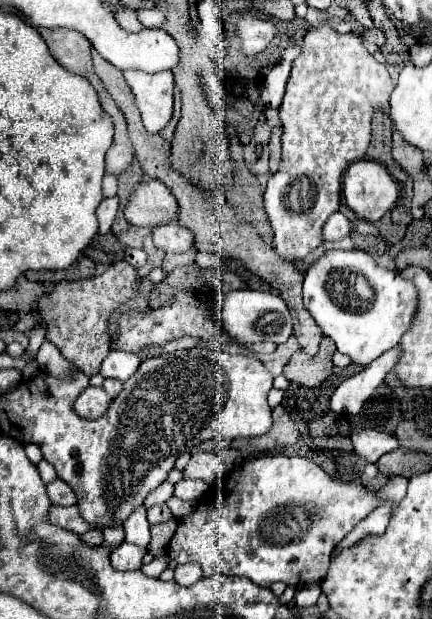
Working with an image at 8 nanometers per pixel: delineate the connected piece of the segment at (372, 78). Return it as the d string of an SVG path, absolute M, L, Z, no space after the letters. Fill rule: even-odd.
M320 24L312 28L304 36L304 46L298 58L292 62L290 78L286 84L286 94L280 104L280 122L282 122L282 162L276 174L268 178L264 192L264 208L270 218L274 230L274 250L278 256L296 266L306 254L322 244L322 226L330 218L330 214L338 212L340 206L340 188L344 170L366 156L366 148L370 142L370 124L374 112L384 112L388 116L388 100L394 90L392 78L384 64L376 62L374 56L360 44L360 36L356 34L338 34L328 24ZM292 182L296 182L296 210L288 204L288 192Z

